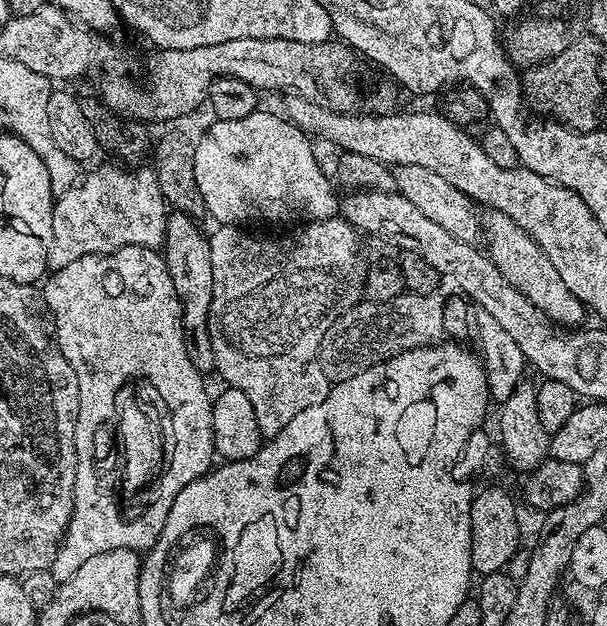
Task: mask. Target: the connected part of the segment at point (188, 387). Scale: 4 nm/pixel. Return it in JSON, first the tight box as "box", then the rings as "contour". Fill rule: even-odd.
{"box":[45,245,216,581],"contour":[[[129,245],[122,247],[119,251],[112,251],[109,255],[86,255],[77,261],[73,261],[73,265],[65,265],[65,269],[54,272],[46,280],[47,287],[45,286],[45,294],[47,296],[47,310],[51,312],[51,318],[55,325],[55,341],[59,344],[61,353],[65,357],[65,361],[69,361],[69,365],[73,365],[73,373],[77,373],[79,378],[79,418],[75,422],[75,448],[77,449],[77,477],[75,478],[75,504],[73,505],[73,513],[71,520],[67,526],[67,532],[63,535],[63,542],[59,544],[59,552],[57,557],[50,565],[50,572],[52,575],[58,577],[60,580],[66,581],[71,578],[71,575],[81,565],[85,565],[85,561],[89,561],[89,557],[97,557],[97,553],[105,553],[112,551],[118,547],[129,547],[132,549],[143,549],[148,546],[150,537],[158,537],[161,529],[165,525],[165,517],[169,517],[169,509],[173,509],[173,501],[177,501],[177,495],[181,493],[181,489],[185,489],[187,485],[192,483],[193,480],[198,479],[200,475],[207,474],[212,470],[213,462],[216,458],[215,442],[213,441],[213,413],[211,412],[211,405],[213,402],[212,396],[206,395],[203,392],[204,376],[200,371],[194,367],[193,361],[190,360],[189,353],[187,352],[187,336],[183,333],[183,306],[179,304],[177,297],[177,289],[173,289],[173,281],[169,277],[169,269],[167,262],[163,260],[162,254],[154,247],[138,247],[137,245]]]}

